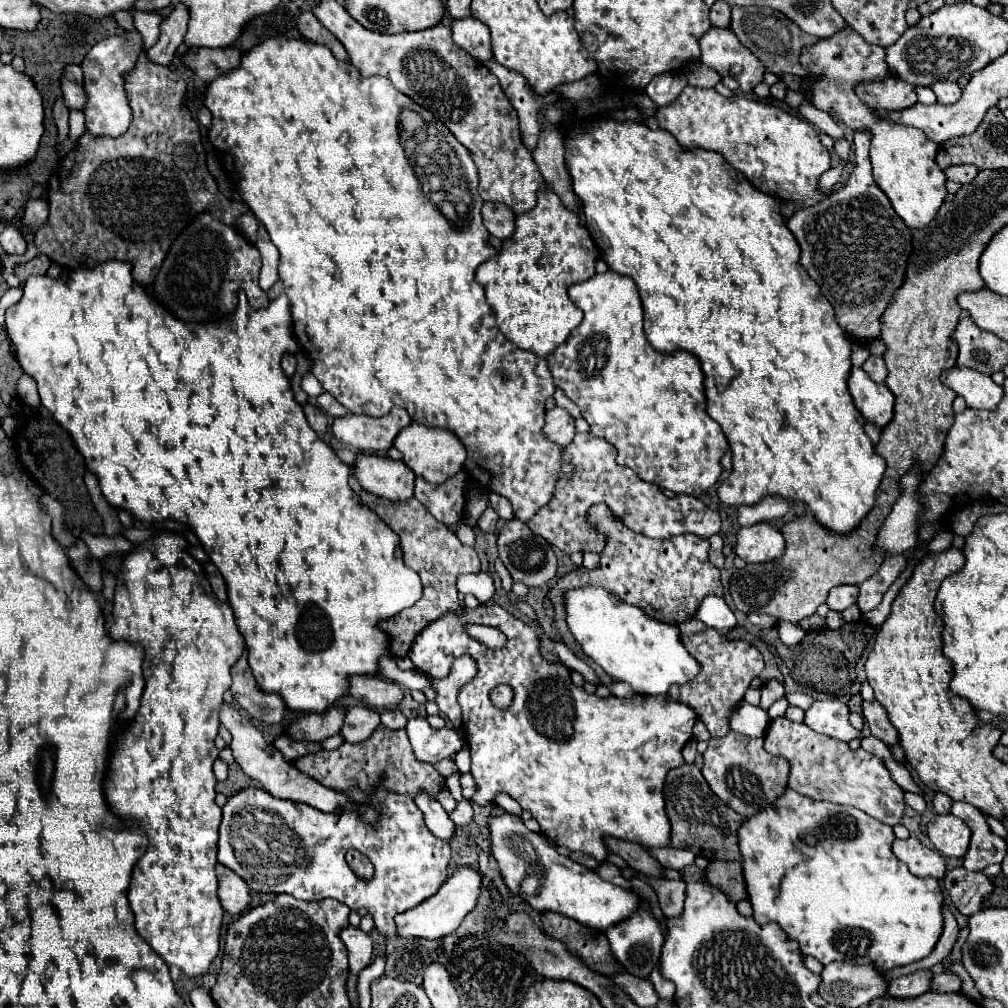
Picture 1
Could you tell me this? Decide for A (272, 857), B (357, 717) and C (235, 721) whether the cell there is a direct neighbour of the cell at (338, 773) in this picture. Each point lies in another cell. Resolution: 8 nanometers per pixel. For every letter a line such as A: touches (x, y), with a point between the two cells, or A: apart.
A: touches (393, 791)
B: touches (364, 740)
C: touches (314, 778)

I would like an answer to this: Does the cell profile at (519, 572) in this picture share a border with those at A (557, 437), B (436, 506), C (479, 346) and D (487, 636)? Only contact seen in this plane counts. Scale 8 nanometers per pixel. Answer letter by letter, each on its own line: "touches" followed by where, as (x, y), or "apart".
A: apart
B: apart
C: touches (520, 520)
D: apart

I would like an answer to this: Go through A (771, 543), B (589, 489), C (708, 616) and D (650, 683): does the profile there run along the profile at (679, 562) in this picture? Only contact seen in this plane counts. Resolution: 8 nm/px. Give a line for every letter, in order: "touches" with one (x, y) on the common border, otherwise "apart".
A: apart
B: touches (631, 529)
C: touches (703, 599)
D: touches (617, 596)

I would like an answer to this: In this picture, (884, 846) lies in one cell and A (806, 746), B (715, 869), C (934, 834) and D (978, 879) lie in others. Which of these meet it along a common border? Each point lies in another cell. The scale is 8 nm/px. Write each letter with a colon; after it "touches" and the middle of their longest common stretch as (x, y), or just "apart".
A: touches (841, 804)
B: touches (744, 879)
C: apart
D: touches (943, 891)

